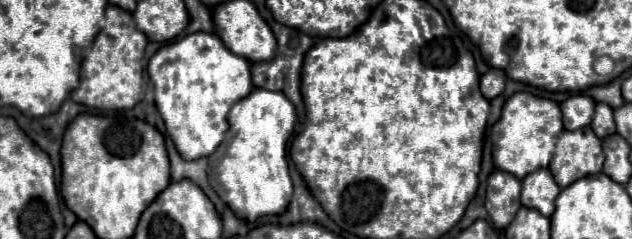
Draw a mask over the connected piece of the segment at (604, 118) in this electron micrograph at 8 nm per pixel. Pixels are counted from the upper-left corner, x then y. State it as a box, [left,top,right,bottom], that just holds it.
[591,104,615,138]

